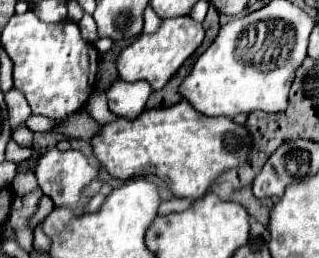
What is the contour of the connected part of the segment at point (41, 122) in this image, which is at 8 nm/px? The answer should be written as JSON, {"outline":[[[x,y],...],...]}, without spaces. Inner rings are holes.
{"outline":[[[31,116],[27,122],[27,128],[31,128],[33,132],[51,132],[55,126],[59,126],[63,120],[53,120],[47,116]]]}

